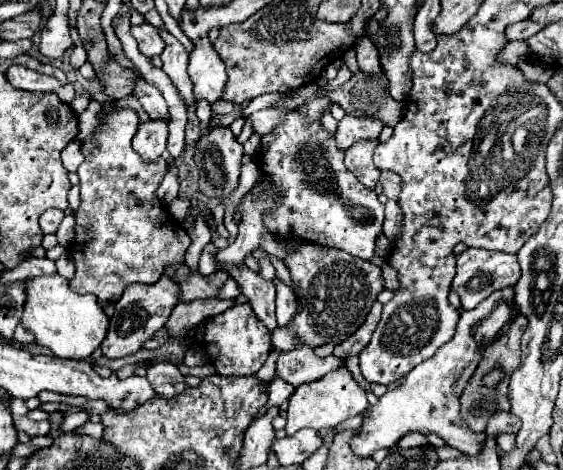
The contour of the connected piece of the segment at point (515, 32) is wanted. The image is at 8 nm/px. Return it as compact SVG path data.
M522 20L522 22L510 24L510 26L506 28L504 36L506 36L508 42L510 42L510 40L526 40L526 38L530 38L532 34L536 34L540 28L542 28L540 24L534 24L534 22L530 22L530 20Z

